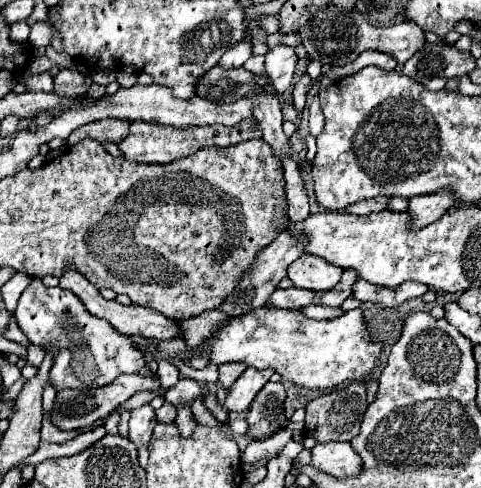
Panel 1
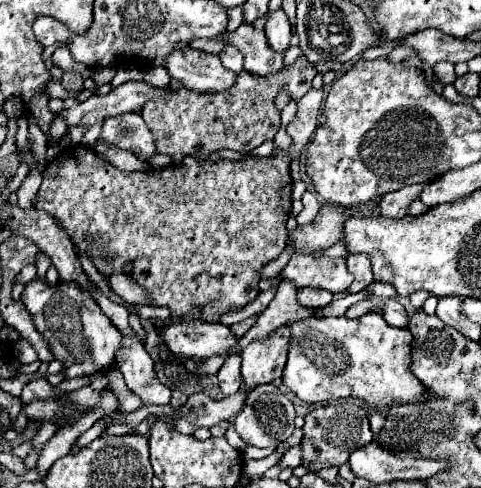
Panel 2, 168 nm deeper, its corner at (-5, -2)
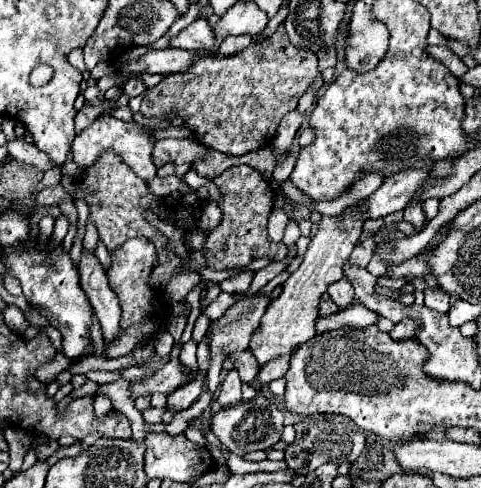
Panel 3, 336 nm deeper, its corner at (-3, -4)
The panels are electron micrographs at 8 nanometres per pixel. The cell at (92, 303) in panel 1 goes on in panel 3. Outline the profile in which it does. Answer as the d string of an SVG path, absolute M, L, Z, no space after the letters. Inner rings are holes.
M245 350L245 352L237 352L237 354L233 354L231 358L235 360L235 370L239 372L241 382L251 386L253 380L255 380L255 376L259 374L259 364L257 364L255 356L253 356L249 350Z

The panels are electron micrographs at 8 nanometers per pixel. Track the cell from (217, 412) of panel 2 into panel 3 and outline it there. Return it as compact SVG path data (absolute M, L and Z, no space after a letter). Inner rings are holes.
M295 346L291 352L287 352L287 354L279 356L279 358L269 360L269 364L265 364L265 366L261 368L261 374L257 376L257 384L253 384L253 388L257 388L257 390L259 390L259 388L267 386L271 380L283 378L283 376L285 376L285 372L287 372L287 368L289 368L289 360L291 360L291 356L295 354L295 350L297 350L297 346Z

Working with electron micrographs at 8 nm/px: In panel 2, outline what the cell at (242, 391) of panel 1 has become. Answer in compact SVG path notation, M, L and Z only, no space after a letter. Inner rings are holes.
M281 326L275 330L275 334L269 334L267 340L251 342L251 346L241 352L241 374L247 390L255 390L261 384L281 378L287 362L287 344L289 330Z

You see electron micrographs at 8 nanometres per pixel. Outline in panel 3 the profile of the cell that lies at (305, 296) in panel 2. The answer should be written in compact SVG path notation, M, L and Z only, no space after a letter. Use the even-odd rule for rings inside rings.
M325 294L325 296L321 298L321 304L319 304L319 316L331 316L331 314L335 314L337 310L339 310L339 306L331 300L329 294Z

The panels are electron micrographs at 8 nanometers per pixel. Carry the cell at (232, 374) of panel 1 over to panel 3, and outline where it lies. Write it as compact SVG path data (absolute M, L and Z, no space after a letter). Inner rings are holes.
M231 370L223 384L221 384L221 390L217 394L217 402L221 406L233 406L237 402L241 402L241 380L239 380L239 374L237 370Z

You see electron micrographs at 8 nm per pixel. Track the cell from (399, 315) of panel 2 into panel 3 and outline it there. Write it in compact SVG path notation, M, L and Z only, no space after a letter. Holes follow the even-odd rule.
M405 318L399 324L395 324L395 328L393 328L393 332L389 336L393 340L415 340L415 336L417 336L419 330L421 330L421 322L419 320Z

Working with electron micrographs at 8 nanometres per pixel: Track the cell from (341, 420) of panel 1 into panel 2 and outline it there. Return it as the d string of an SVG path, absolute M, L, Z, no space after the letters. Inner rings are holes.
M343 398L339 402L329 402L325 406L319 406L311 410L305 416L303 426L303 466L307 466L311 472L317 472L319 468L327 466L341 466L347 462L347 454L351 450L357 450L373 440L373 432L369 428L369 416L367 416L367 404L359 402L357 398Z

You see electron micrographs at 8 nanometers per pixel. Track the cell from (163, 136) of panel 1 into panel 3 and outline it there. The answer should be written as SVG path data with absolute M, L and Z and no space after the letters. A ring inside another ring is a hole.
M283 24L275 30L273 36L263 40L253 40L247 46L247 54L249 56L243 56L241 52L233 56L205 56L205 58L199 58L197 64L193 64L189 70L165 76L163 82L149 88L147 94L143 96L141 114L167 120L167 112L175 112L177 116L187 120L185 126L193 130L195 140L227 156L243 156L247 152L253 152L257 148L271 144L283 114L297 108L299 98L303 96L307 86L315 80L317 56L307 48L299 48L291 44Z

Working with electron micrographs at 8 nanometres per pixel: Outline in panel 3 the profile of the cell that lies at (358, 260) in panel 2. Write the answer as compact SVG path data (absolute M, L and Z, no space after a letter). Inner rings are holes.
M375 236L359 242L359 244L353 248L353 252L351 252L351 256L349 256L349 262L355 264L355 266L367 266L367 262L371 260L371 256L373 256L373 252L375 252L375 246L377 246L377 238L375 238Z

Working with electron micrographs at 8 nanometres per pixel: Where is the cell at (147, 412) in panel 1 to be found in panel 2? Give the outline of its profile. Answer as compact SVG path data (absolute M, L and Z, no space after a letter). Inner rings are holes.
M125 336L123 346L119 348L117 354L117 366L125 376L125 384L135 396L141 398L143 406L169 404L171 388L159 380L153 368L155 362L143 348L143 342Z

